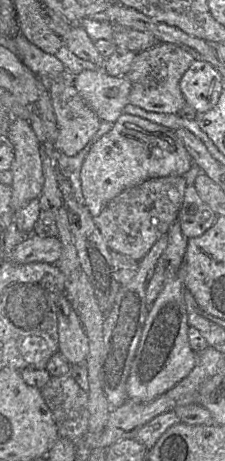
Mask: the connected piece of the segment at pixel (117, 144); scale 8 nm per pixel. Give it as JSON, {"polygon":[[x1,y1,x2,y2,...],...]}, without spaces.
{"polygon":[[123,113,112,130,92,146,83,162,80,177,85,205,96,217,122,191,152,178,184,176,192,165,192,157,174,130]]}

